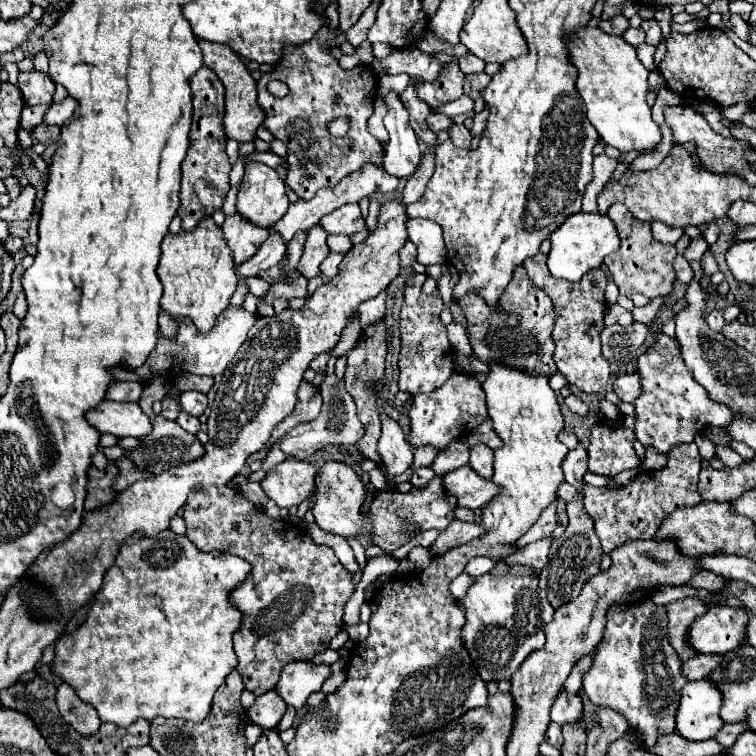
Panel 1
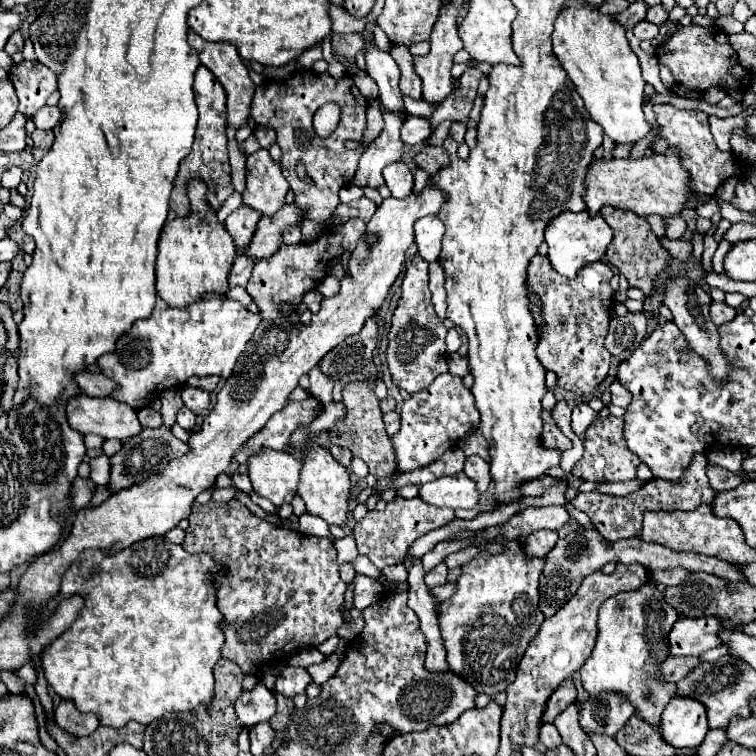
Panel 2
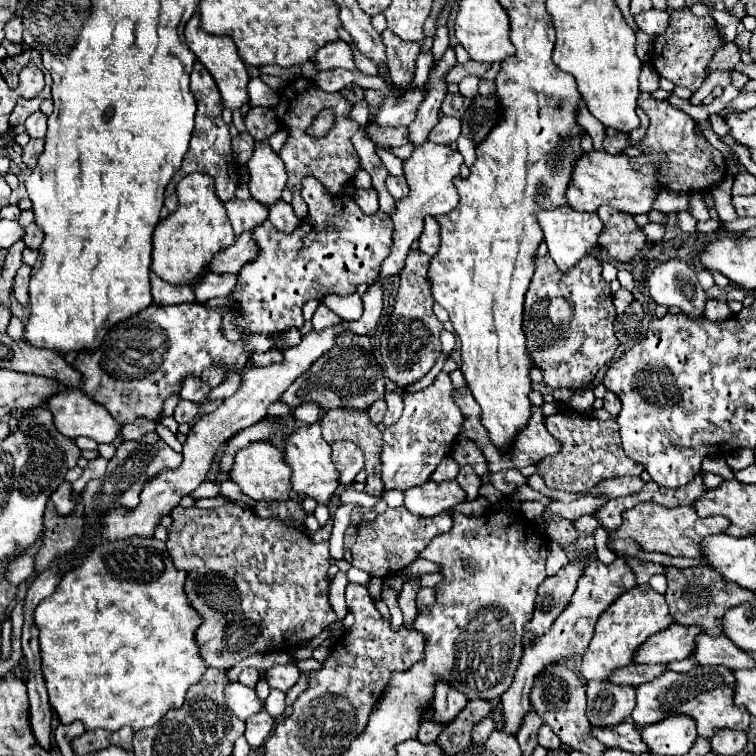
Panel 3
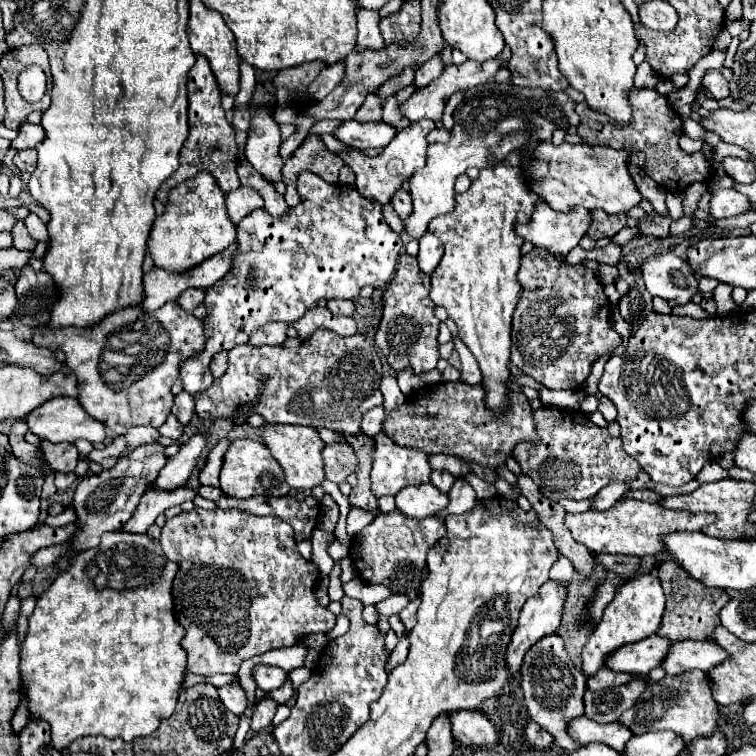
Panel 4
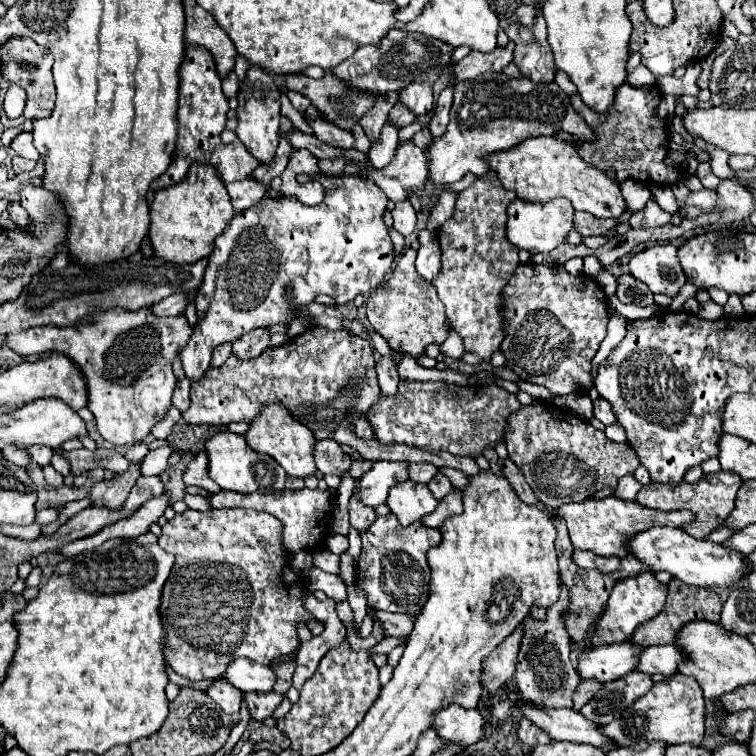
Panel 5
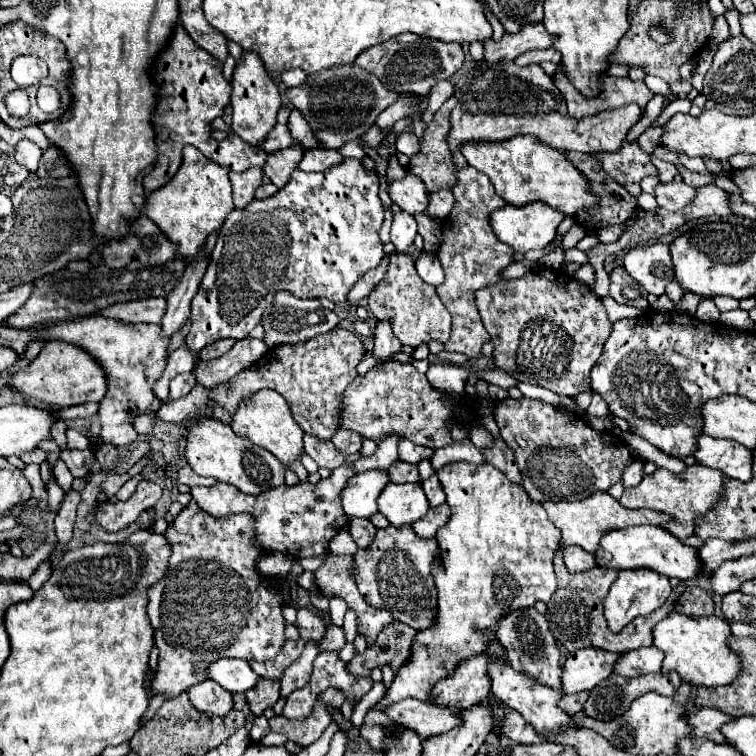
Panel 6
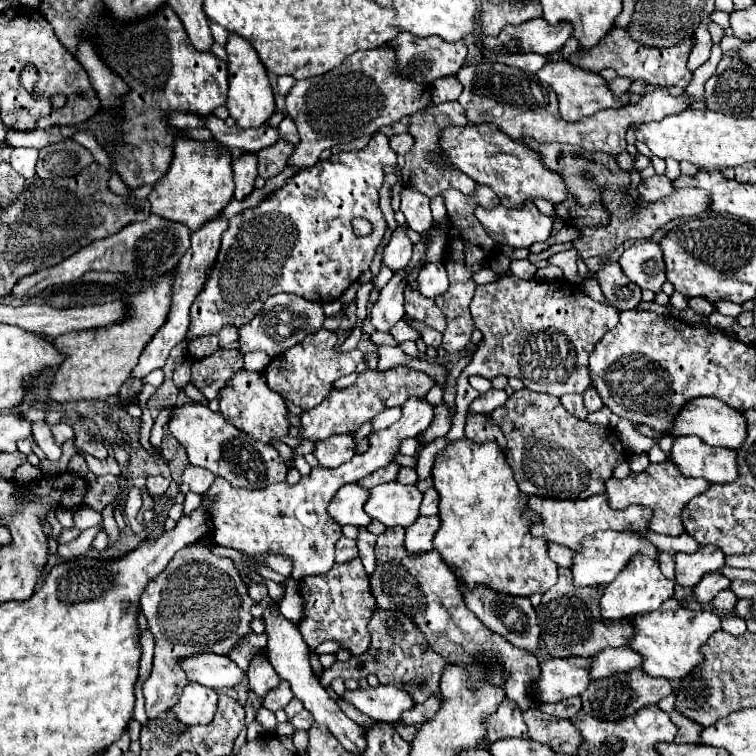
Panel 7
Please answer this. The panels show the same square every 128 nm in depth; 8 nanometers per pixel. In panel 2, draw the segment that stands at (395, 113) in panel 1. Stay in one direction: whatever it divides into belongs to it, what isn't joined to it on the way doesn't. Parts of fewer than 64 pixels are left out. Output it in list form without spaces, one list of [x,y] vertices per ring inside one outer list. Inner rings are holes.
[[[372,42],[370,50],[366,54],[366,72],[378,84],[380,102],[384,104],[384,108],[388,112],[398,112],[398,114],[406,116],[404,100],[402,100],[402,94],[400,94],[400,88],[398,88],[400,68],[398,68],[398,64],[392,60],[392,56],[388,52],[376,50],[374,42]],[[396,160],[394,164],[388,164],[382,174],[384,174],[386,186],[390,188],[394,198],[408,198],[410,196],[414,178],[412,178],[412,170],[406,160]]]

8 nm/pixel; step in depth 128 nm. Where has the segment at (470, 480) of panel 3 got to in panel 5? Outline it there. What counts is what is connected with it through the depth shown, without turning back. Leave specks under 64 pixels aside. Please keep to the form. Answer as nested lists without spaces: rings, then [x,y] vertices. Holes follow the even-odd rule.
[[[454,488],[448,496],[444,496],[444,500],[440,500],[438,508],[432,514],[428,514],[428,516],[422,518],[422,522],[426,526],[430,526],[430,528],[438,528],[448,516],[460,514],[462,512],[462,504],[464,504],[462,502],[462,492],[458,488]]]

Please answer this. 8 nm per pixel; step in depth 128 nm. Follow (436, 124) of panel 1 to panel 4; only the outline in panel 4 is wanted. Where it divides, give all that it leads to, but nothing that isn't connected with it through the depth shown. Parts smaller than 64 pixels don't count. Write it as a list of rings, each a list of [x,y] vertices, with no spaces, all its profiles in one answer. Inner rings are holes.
[[[348,120],[334,132],[334,136],[350,148],[360,148],[360,150],[378,148],[380,150],[390,144],[390,140],[396,136],[396,132],[398,132],[396,126],[386,124],[386,122],[362,124],[356,120]]]

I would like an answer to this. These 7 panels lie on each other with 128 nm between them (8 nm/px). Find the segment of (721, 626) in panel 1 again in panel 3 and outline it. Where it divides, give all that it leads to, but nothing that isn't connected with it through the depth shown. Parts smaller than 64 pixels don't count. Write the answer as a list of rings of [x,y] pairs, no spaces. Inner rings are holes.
[[[674,622],[664,632],[652,636],[636,652],[636,664],[668,664],[690,658],[696,650],[696,636],[700,632],[700,626],[682,626]]]

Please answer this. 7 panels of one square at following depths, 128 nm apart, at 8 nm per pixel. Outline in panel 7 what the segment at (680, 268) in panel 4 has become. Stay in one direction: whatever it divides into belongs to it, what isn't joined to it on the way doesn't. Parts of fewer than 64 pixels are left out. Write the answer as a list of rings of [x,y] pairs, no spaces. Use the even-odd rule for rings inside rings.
[[[650,240],[636,242],[630,248],[626,248],[618,264],[622,266],[624,274],[642,290],[660,292],[662,284],[666,282],[662,248],[660,244],[654,244]]]

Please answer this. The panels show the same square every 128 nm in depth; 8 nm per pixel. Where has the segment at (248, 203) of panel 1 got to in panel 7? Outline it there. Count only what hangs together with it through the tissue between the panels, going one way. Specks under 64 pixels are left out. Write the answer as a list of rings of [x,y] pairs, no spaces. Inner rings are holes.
[[[236,34],[228,36],[226,52],[228,52],[228,82],[230,82],[226,108],[228,108],[230,116],[234,118],[238,128],[264,126],[270,120],[270,116],[276,112],[276,102],[274,102],[274,92],[272,92],[272,86],[270,86],[262,60],[258,58],[252,44],[248,44],[248,40],[244,40]]]

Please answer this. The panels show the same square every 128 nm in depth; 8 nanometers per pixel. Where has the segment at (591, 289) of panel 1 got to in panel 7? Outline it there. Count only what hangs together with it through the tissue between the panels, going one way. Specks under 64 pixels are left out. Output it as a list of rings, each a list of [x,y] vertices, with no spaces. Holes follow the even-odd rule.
[[[506,276],[492,284],[478,286],[470,302],[470,312],[476,328],[484,334],[484,340],[457,379],[457,413],[451,429],[428,444],[419,455],[416,485],[430,475],[438,451],[465,435],[469,405],[480,396],[471,393],[468,376],[516,376],[526,388],[558,398],[574,392],[582,394],[590,386],[588,358],[602,336],[618,324],[620,316],[616,308],[594,302],[582,286],[576,286],[568,280],[520,280],[516,276]]]

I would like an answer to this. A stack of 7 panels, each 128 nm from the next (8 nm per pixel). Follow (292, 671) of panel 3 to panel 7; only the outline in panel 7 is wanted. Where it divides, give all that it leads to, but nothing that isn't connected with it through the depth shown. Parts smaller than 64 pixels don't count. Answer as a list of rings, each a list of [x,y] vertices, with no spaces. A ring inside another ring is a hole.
[[[198,654],[186,658],[182,660],[182,668],[186,670],[190,682],[198,682],[202,686],[214,688],[216,692],[234,688],[246,678],[246,672],[240,670],[234,660],[216,654]]]

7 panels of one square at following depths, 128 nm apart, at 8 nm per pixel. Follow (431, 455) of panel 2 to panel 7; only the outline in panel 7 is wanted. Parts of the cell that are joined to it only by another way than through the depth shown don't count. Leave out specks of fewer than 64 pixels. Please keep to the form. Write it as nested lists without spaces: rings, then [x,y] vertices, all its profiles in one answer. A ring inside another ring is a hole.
[[[358,482],[344,484],[332,498],[328,512],[338,524],[352,524],[352,526],[368,526],[372,520],[364,512],[364,500],[368,500],[368,488],[360,488]]]

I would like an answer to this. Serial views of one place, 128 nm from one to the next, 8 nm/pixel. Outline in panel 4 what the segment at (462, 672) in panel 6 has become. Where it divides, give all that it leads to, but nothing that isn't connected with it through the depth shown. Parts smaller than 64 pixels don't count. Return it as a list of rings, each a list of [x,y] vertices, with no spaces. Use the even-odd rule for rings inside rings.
[[[546,582],[540,586],[540,596],[534,596],[524,604],[518,620],[518,628],[512,636],[512,642],[506,652],[506,662],[510,672],[518,672],[522,666],[522,658],[536,644],[544,638],[544,634],[552,634],[560,628],[562,610],[566,604],[568,590],[560,582]]]

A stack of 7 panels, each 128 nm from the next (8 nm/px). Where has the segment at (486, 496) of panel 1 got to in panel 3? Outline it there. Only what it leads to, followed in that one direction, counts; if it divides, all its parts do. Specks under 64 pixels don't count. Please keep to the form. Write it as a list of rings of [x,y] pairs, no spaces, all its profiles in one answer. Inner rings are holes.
[[[428,482],[422,484],[420,488],[410,488],[404,500],[404,506],[420,516],[436,516],[444,510],[452,510],[456,504],[464,502],[464,490],[454,482],[444,482],[444,484],[436,484],[436,482]]]

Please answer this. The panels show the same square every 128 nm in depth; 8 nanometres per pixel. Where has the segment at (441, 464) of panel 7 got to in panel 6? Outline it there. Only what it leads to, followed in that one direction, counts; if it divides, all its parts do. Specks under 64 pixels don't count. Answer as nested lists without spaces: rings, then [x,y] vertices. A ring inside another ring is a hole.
[[[468,462],[446,464],[444,468],[438,470],[438,478],[446,492],[446,502],[450,504],[452,516],[440,528],[440,532],[436,532],[436,540],[440,544],[438,562],[432,564],[432,576],[438,588],[436,620],[432,622],[430,628],[416,632],[408,662],[400,666],[392,686],[386,690],[386,696],[374,708],[370,708],[360,728],[360,738],[368,740],[372,748],[376,748],[382,754],[386,752],[384,740],[394,738],[406,730],[404,726],[396,724],[392,718],[384,714],[384,708],[388,704],[394,704],[404,698],[428,700],[438,680],[452,676],[452,672],[458,668],[462,660],[468,660],[484,652],[484,644],[488,644],[488,636],[496,636],[498,622],[506,614],[522,608],[532,608],[538,600],[548,602],[550,596],[556,592],[556,574],[554,574],[552,558],[560,542],[560,530],[548,520],[548,514],[544,512],[544,506],[540,502],[534,502],[524,492],[524,488],[512,484],[504,476],[504,472],[500,472],[490,464],[482,464],[482,466],[474,466]]]

